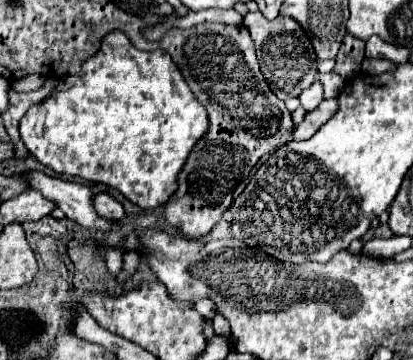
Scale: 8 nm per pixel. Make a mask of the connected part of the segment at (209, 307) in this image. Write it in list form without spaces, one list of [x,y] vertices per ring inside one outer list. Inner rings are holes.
[[[208,298],[195,302],[195,309],[205,318],[213,319],[217,313],[216,305]]]

